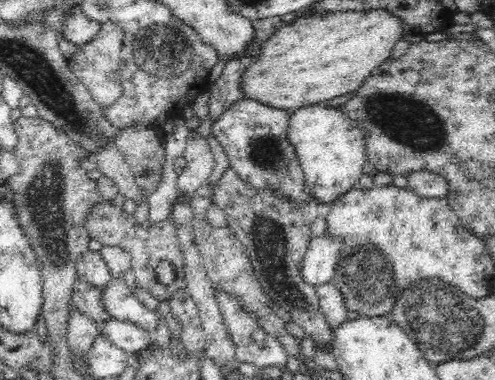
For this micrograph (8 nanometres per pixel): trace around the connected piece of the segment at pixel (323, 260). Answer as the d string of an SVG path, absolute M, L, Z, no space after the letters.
M318 236L309 242L300 275L306 283L316 286L326 284L343 258L345 240L336 236Z

